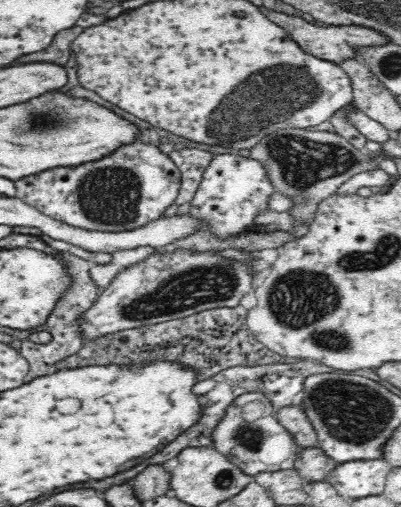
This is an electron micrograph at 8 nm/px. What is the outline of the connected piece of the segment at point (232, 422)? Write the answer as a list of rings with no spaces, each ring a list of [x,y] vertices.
[[[257,392],[233,398],[213,432],[213,444],[215,449],[251,477],[265,471],[293,469],[300,450],[293,435],[275,418],[272,402]]]

